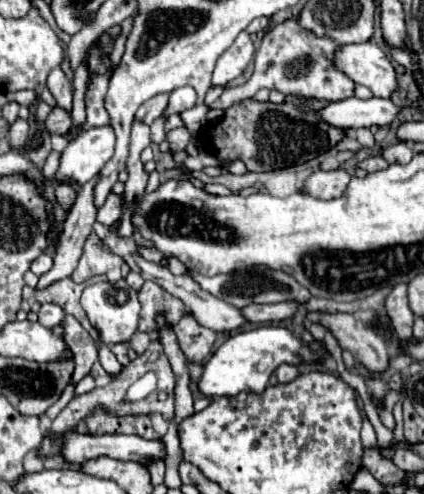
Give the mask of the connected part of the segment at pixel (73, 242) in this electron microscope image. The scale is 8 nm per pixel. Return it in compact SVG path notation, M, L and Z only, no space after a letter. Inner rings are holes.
M99 176L83 184L83 188L77 194L77 200L67 214L63 234L59 238L57 252L53 256L53 268L39 278L37 288L45 288L61 278L69 278L71 272L77 268L79 256L83 254L83 244L87 242L87 236L93 232L97 210L93 206L93 186L97 184Z

